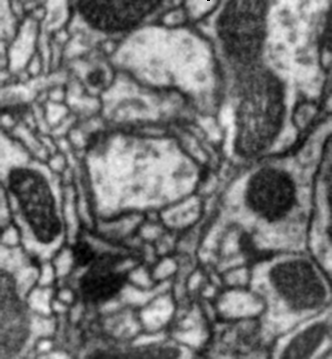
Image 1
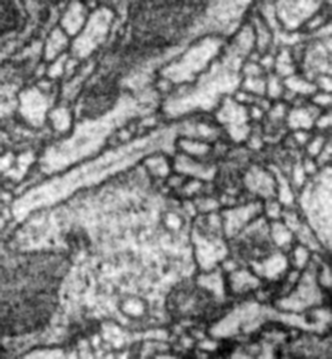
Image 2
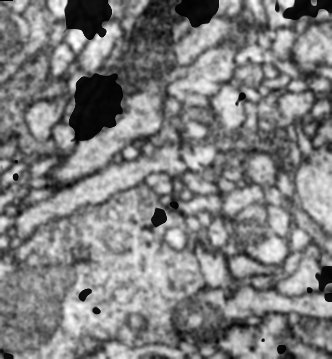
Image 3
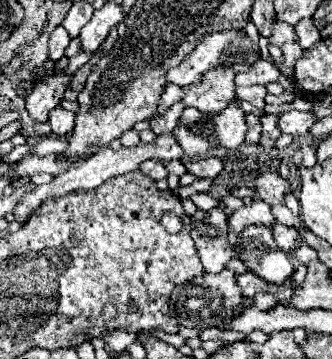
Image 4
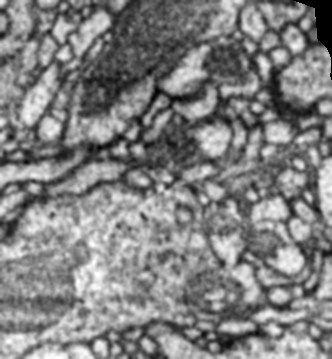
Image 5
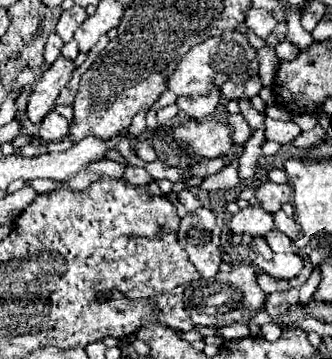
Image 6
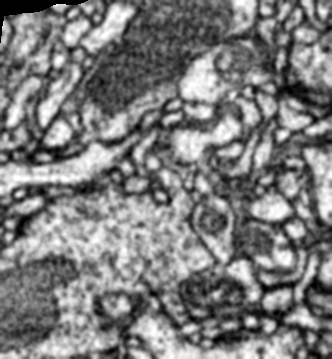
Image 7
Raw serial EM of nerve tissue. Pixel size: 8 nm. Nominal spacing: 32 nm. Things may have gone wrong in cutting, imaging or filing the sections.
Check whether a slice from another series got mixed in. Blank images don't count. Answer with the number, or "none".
1

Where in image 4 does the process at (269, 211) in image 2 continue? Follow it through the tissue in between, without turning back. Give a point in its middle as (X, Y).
(282, 214)

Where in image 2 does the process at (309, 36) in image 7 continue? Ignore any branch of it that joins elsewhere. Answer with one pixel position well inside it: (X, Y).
(285, 67)

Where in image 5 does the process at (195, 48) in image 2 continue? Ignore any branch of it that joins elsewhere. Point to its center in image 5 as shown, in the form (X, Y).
(222, 61)

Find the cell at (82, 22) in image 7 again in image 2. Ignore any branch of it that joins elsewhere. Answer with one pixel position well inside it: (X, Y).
(72, 22)

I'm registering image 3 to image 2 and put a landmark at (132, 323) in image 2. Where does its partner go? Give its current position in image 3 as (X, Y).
(136, 339)

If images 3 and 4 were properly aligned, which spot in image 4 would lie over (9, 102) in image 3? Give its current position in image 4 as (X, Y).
(5, 86)

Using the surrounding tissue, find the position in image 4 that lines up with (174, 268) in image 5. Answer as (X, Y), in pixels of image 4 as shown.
(160, 276)

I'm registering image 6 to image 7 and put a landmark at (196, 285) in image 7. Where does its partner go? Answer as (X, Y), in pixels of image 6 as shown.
(201, 291)

